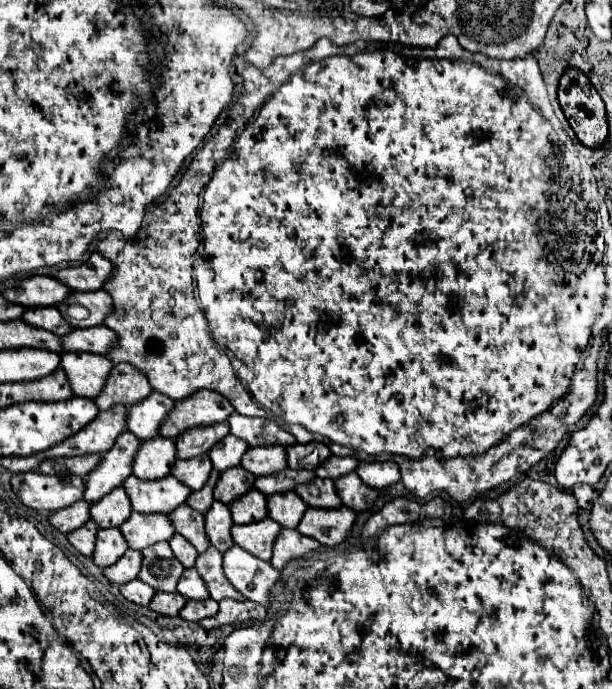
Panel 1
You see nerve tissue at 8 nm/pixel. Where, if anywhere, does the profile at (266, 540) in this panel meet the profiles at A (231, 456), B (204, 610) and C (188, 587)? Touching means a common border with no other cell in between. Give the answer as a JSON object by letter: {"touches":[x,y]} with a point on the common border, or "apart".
{"A":"apart","B":"apart","C":"apart"}

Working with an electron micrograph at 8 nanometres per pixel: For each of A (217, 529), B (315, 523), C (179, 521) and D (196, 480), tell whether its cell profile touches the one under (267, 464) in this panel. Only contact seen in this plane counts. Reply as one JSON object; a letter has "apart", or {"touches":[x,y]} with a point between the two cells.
{"A":"apart","B":"apart","C":"apart","D":"apart"}

